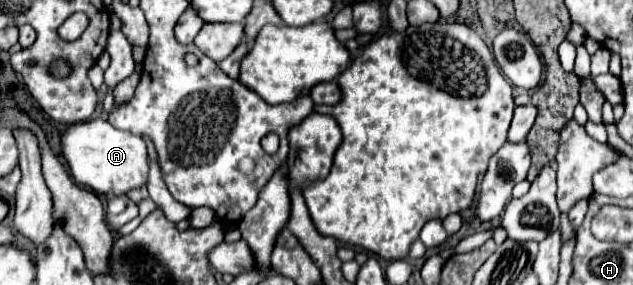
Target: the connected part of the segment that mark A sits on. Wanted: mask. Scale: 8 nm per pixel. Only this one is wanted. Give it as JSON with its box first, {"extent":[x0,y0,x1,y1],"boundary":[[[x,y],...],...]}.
{"extent":[60,119,148,195],"boundary":[[[90,119],[70,125],[60,139],[62,155],[70,165],[76,183],[90,187],[96,193],[124,195],[126,191],[140,187],[148,179],[148,155],[142,137],[118,131],[104,119]]]}

